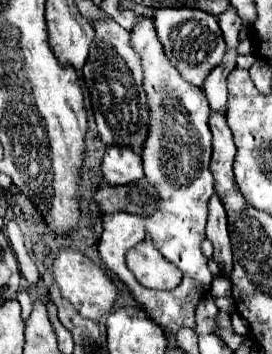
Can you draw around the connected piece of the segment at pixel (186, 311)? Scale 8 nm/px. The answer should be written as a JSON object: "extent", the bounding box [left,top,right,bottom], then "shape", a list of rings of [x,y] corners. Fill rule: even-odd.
{"extent":[99,16,213,334],"shape":[[[151,16],[139,18],[131,28],[133,50],[141,56],[143,86],[149,96],[149,138],[145,150],[141,150],[145,178],[157,188],[157,210],[151,216],[137,216],[129,212],[115,212],[103,216],[103,234],[99,238],[99,256],[111,272],[115,272],[133,292],[137,302],[147,310],[151,320],[171,330],[173,334],[181,326],[195,326],[195,308],[203,294],[211,288],[211,272],[207,258],[201,254],[201,242],[205,240],[205,222],[209,210],[209,198],[213,196],[213,176],[209,172],[211,160],[211,130],[207,126],[209,102],[201,88],[181,78],[177,68],[167,60],[163,46],[157,38]],[[145,234],[153,240],[155,248],[183,272],[183,282],[173,290],[151,290],[141,286],[133,272],[127,268],[125,254],[129,248],[145,240]]]}

